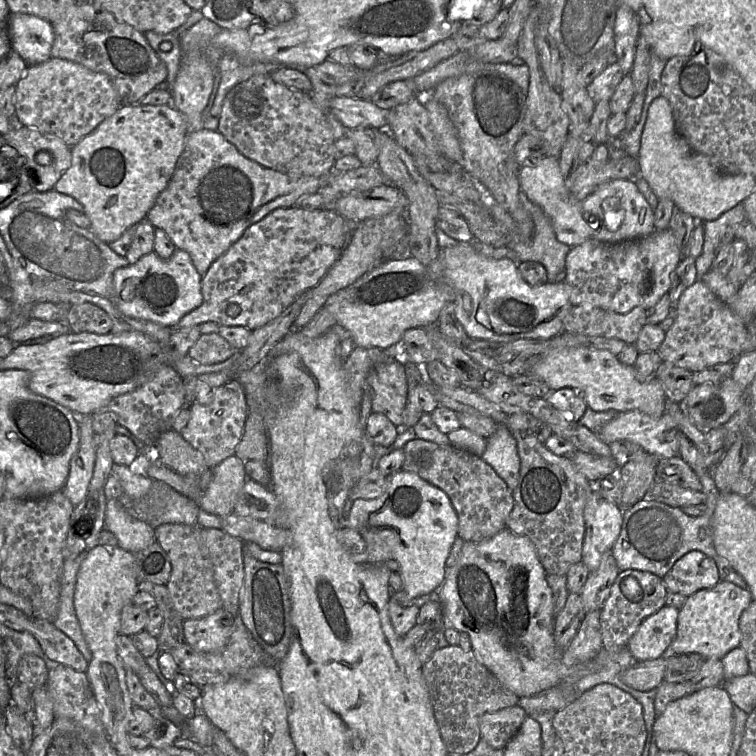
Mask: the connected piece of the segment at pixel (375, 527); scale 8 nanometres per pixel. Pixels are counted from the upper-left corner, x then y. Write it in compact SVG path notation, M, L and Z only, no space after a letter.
M401 469L389 476L386 490L380 497L371 500L358 499L354 501L351 511L344 521L344 527L352 528L358 531L365 540L370 552L387 552L388 559L395 560L399 563L404 583L404 590L411 598L417 598L424 595L434 595L434 598L437 599L437 592L435 591L445 579L446 560L449 556L452 545L458 536L458 515L451 503L450 498L444 491L421 479L418 475Z

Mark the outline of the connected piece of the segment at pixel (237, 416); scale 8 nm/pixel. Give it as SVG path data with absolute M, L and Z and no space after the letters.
M230 380L212 391L213 400L209 404L195 401L189 406L190 419L180 434L193 448L201 452L209 469L218 466L224 459L236 452L241 441L248 416L246 395L237 380Z

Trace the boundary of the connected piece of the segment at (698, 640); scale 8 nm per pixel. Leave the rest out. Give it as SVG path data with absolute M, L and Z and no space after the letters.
M722 580L713 588L701 589L687 596L679 610L676 637L666 655L697 653L706 659L722 659L730 650L740 646L740 616L752 600L748 588Z

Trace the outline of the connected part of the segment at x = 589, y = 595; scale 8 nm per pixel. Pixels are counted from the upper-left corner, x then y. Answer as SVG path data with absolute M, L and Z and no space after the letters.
M612 551L604 553L599 567L597 570L589 572L580 592L586 614L601 610L619 572Z

